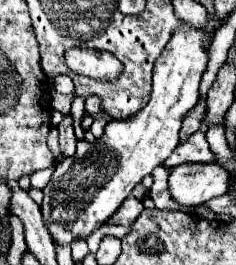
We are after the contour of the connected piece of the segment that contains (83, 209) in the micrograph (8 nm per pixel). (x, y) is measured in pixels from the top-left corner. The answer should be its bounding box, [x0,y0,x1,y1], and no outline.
[40,20,214,246]

